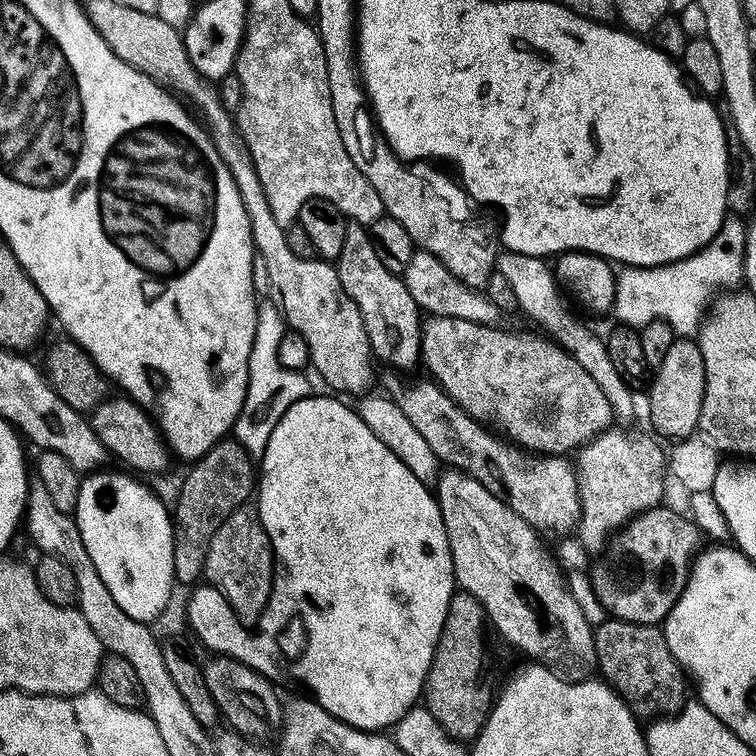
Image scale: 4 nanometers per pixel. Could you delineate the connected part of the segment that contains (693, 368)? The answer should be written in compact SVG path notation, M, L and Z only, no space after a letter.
M676 338L661 360L661 365L654 369L652 389L648 392L648 416L652 424L672 442L679 442L691 437L699 429L702 402L706 390L706 366L702 366L702 350L692 338Z

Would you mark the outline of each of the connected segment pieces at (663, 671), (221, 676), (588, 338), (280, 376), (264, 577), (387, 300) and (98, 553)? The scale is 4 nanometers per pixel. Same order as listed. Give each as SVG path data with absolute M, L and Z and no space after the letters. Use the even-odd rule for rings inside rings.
M607 618L603 624L594 628L592 637L599 675L627 702L633 716L663 718L679 713L684 707L686 673L674 654L670 654L666 638L659 627Z
M213 655L212 660L204 660L202 667L206 686L214 694L214 702L220 710L223 723L233 732L264 742L268 735L275 733L282 724L282 699L276 693L277 685L255 672L250 666L229 656ZM228 723L228 724L227 724Z
M504 250L497 255L496 271L502 274L502 278L506 278L506 282L510 282L510 288L514 290L516 298L515 305L530 319L541 324L545 328L543 331L561 348L565 348L588 371L590 378L594 378L597 389L608 399L615 419L617 421L630 419L636 412L636 404L632 401L631 390L628 389L629 381L620 376L610 362L605 341L600 336L596 337L586 325L579 324L572 317L571 310L564 305L565 297L562 295L560 285L557 284L549 261L539 256Z
M261 299L256 305L256 329L248 359L248 389L234 429L234 439L253 458L263 457L270 434L274 426L278 426L282 414L286 414L294 402L310 394L305 373L288 369L279 360L279 344L285 336L286 325L279 307L268 300Z
M251 507L235 508L218 526L214 538L210 538L210 550L206 554L203 579L217 588L224 601L232 607L236 617L245 626L254 626L260 620L268 604L272 589L274 553L266 530L260 525L260 517Z
M355 222L344 230L344 240L340 244L340 256L334 262L342 290L358 306L362 322L366 326L368 341L377 361L385 360L389 369L412 368L421 363L420 330L422 310L414 302L410 290L406 290L403 279L397 273L382 266L382 258L374 250L369 229Z
M124 470L108 471L89 472L81 479L74 519L82 534L82 542L86 542L86 554L90 554L98 575L102 577L102 582L106 582L114 602L118 602L118 606L122 606L130 618L152 622L155 616L163 614L176 579L172 517L169 509L164 509L163 502L146 485L136 481L139 479L135 475Z

